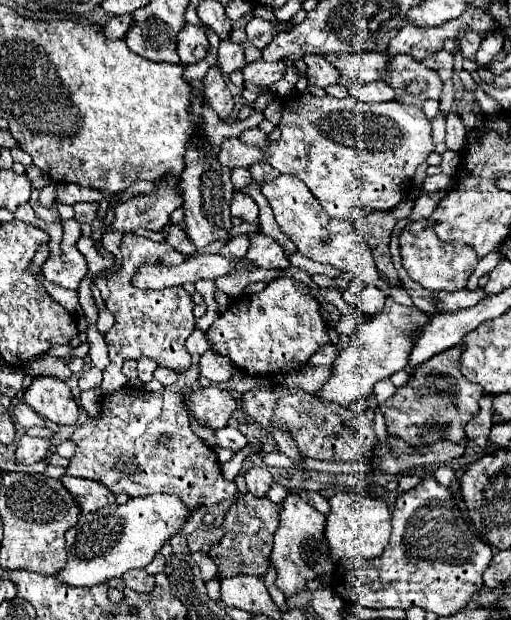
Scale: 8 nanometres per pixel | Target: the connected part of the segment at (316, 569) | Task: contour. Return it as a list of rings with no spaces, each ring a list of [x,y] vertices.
[[[287,494],[281,508],[281,522],[275,532],[275,546],[271,552],[273,564],[277,568],[277,586],[285,596],[293,596],[297,590],[303,590],[305,584],[321,574],[329,574],[333,570],[333,562],[327,554],[327,542],[323,536],[325,516],[317,512],[307,498],[299,494]]]

